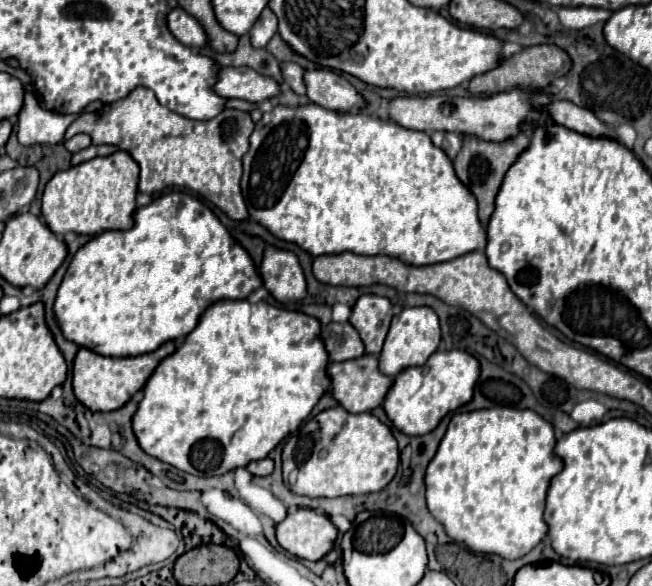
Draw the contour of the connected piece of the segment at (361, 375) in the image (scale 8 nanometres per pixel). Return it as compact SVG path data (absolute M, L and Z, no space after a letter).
M362 355L360 359L344 361L344 363L330 363L328 377L332 379L332 395L334 399L350 413L366 413L376 409L384 403L386 393L392 387L392 377L382 375L378 371L378 359L374 355Z

